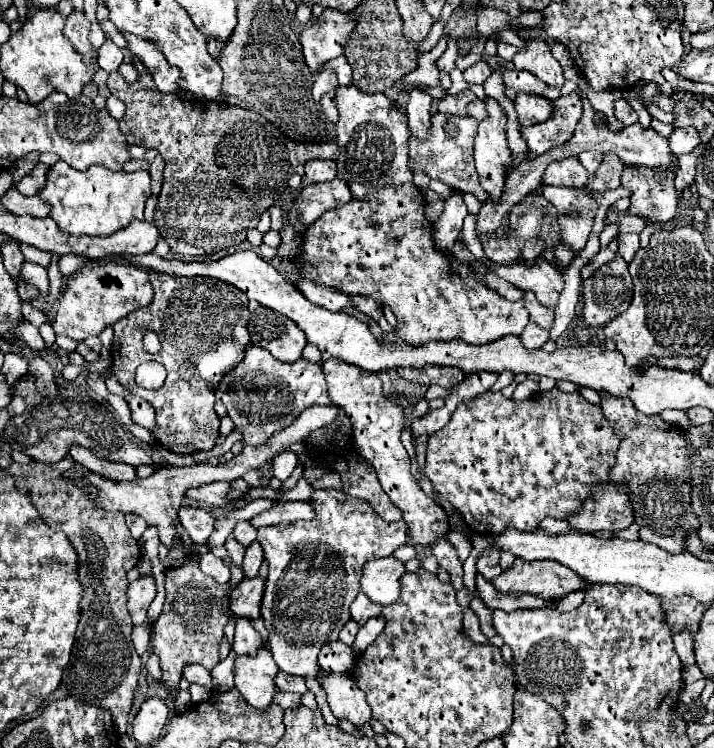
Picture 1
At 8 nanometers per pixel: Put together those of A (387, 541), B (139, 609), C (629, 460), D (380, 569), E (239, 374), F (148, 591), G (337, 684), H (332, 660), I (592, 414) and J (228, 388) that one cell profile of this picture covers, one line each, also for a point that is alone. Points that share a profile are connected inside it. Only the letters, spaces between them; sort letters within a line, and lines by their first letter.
A
B F
C
D
E J
G
H
I

